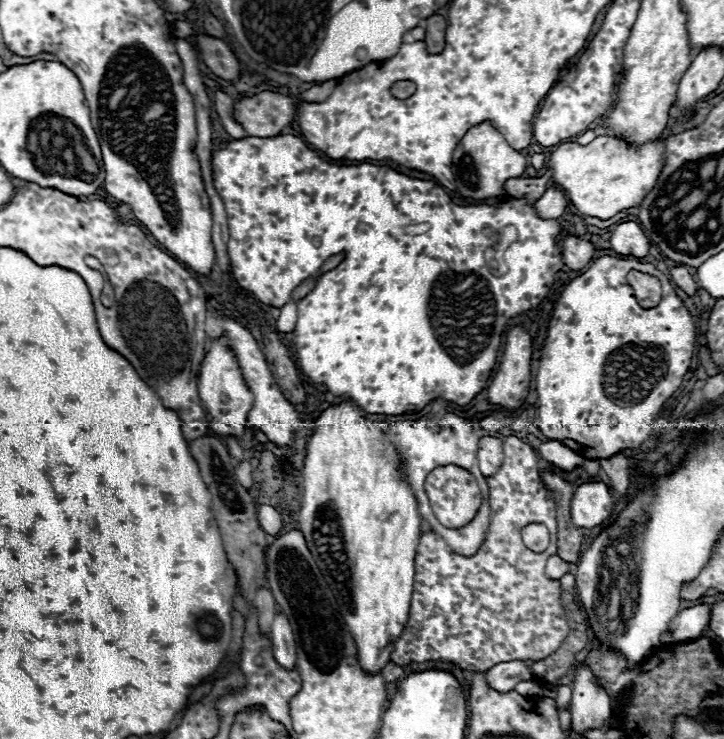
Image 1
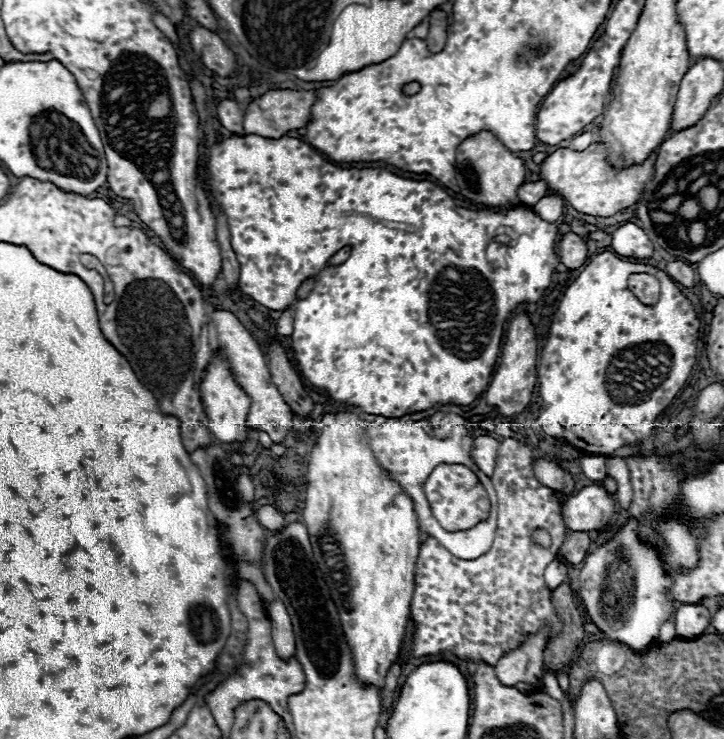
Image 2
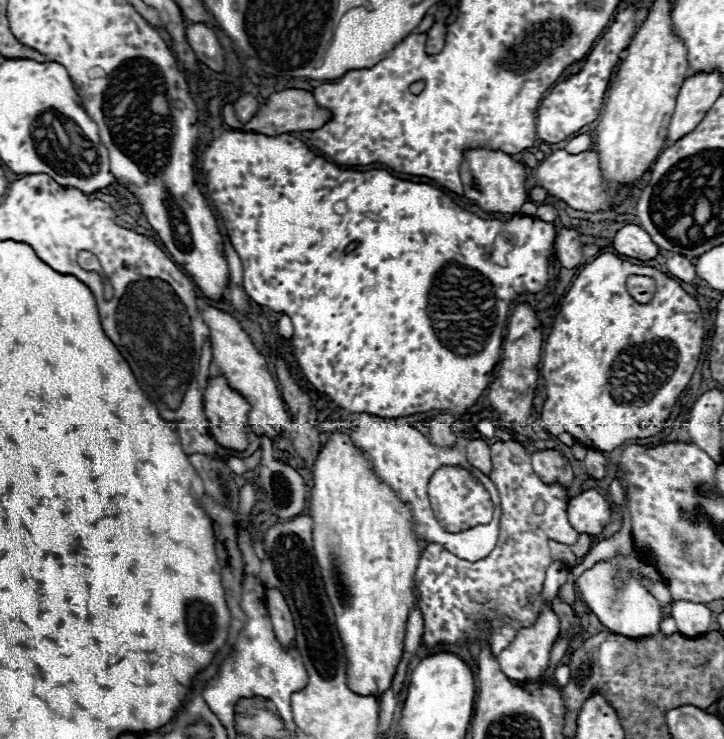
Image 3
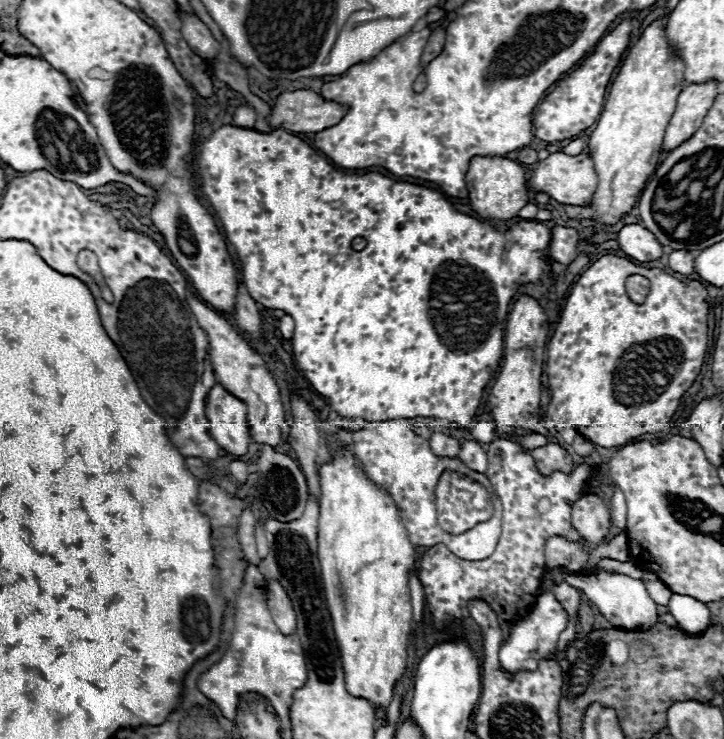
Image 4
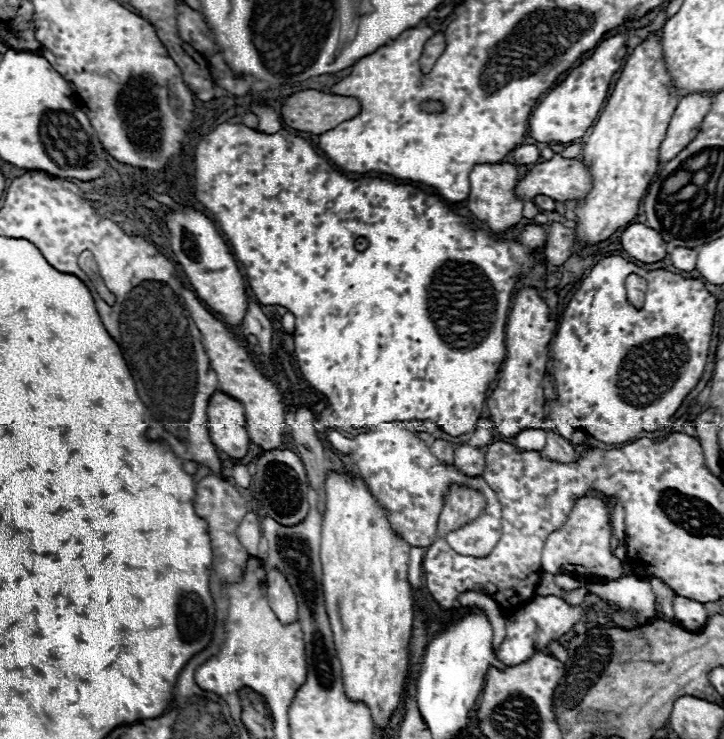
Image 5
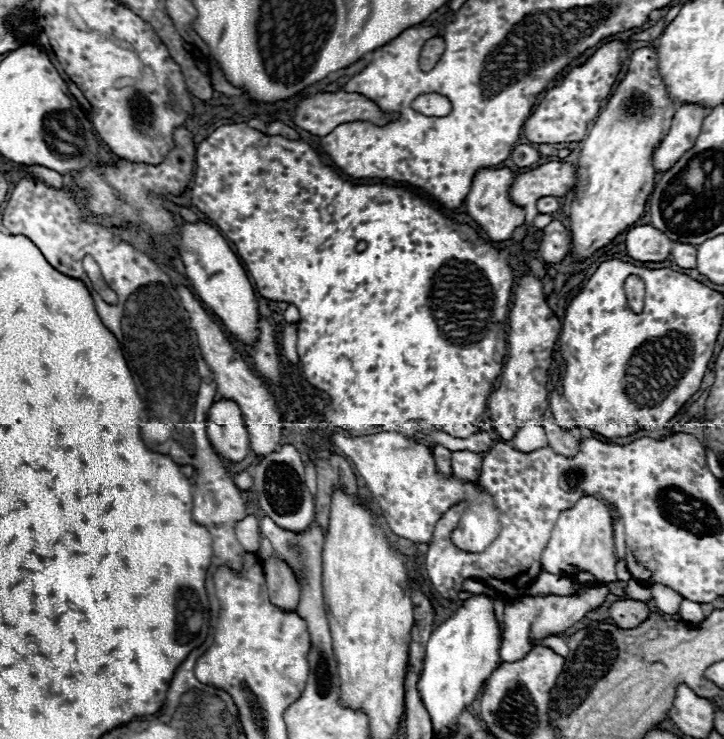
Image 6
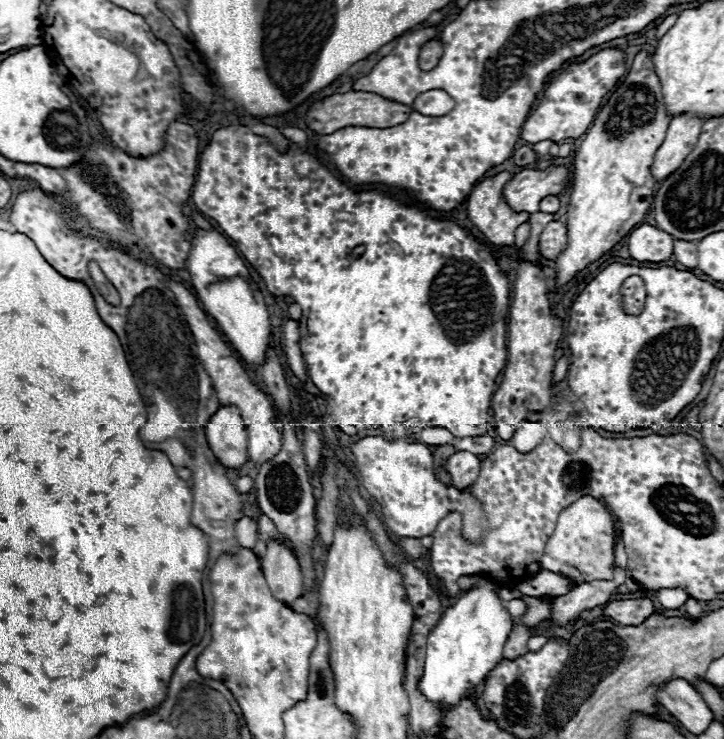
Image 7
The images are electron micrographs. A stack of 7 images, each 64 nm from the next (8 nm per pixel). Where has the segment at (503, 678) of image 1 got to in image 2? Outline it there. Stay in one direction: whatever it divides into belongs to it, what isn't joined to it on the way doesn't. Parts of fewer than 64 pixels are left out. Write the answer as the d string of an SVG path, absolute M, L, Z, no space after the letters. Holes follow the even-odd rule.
M542 626L534 636L528 636L516 650L508 652L496 664L496 676L502 684L514 686L516 682L526 682L540 686L544 668L544 650L548 642L550 628Z

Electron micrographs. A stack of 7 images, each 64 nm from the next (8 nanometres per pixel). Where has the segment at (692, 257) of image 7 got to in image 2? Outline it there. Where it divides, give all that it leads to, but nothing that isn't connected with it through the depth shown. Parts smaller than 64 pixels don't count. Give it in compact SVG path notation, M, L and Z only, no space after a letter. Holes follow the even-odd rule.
M674 260L674 262L668 262L666 264L666 272L670 274L670 278L674 278L676 282L684 284L686 288L692 288L694 286L694 270L688 262L684 260Z

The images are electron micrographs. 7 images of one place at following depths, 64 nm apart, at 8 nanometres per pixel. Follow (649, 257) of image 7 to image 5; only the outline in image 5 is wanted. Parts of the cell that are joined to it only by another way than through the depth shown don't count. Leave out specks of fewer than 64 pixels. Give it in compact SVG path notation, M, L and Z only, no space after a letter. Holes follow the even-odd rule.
M630 224L622 232L622 248L628 256L640 260L640 262L658 262L668 256L668 244L662 240L654 228L648 228L646 224Z

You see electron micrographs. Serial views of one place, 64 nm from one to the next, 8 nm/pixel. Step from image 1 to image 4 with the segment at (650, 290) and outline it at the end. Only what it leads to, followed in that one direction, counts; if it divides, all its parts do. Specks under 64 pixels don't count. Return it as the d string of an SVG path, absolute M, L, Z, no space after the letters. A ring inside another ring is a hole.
M638 274L628 276L628 280L626 280L626 292L628 292L628 296L630 296L632 302L642 304L646 300L646 296L648 296L648 290L650 290L650 282L644 276L638 276Z

